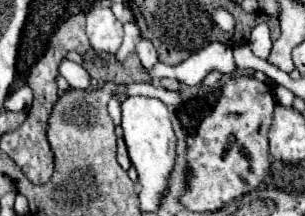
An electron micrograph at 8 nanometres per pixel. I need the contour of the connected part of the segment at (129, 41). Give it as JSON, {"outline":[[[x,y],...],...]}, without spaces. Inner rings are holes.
{"outline":[[[127,23],[124,25],[124,38],[119,48],[118,52],[115,55],[117,61],[124,61],[127,56],[132,53],[136,44],[140,42],[141,34],[135,23]]]}

